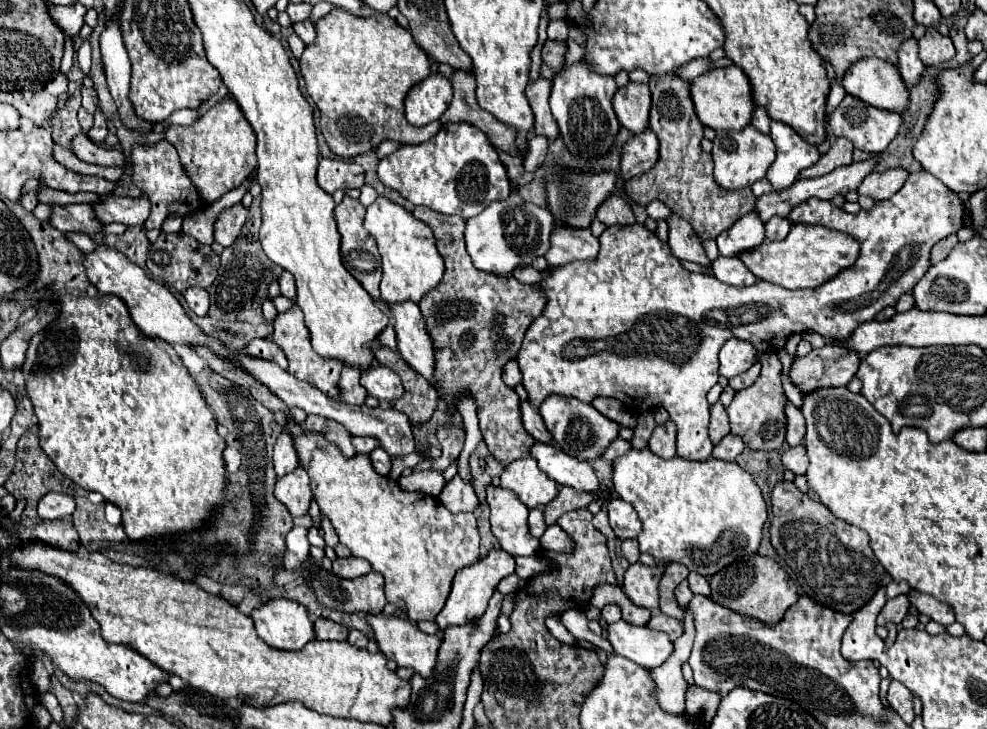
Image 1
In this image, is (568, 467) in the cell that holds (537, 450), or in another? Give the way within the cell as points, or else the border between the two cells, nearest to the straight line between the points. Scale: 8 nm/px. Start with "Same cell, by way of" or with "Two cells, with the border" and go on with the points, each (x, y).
Same cell, by way of (560, 464)

